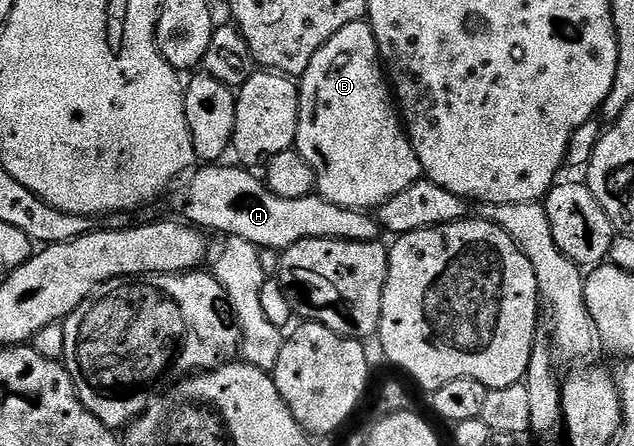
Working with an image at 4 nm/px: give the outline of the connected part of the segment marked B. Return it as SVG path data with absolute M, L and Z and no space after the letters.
M366 19L337 30L337 34L313 54L313 62L309 62L309 70L305 70L299 84L299 125L294 151L305 158L313 170L318 195L342 208L377 210L389 202L393 194L401 194L401 190L409 190L409 186L424 179L423 167L401 123L384 65L379 59L375 35Z

